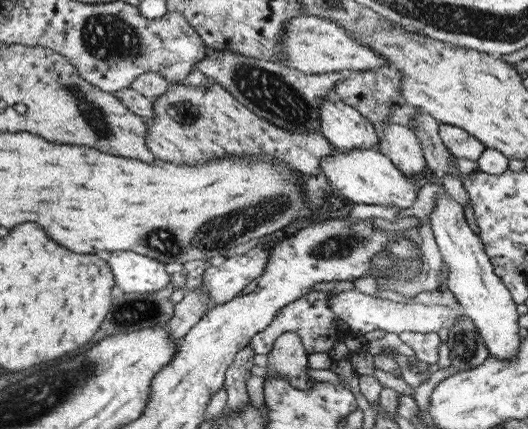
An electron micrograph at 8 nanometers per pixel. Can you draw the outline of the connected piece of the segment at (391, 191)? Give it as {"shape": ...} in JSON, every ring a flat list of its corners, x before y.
{"shape":[[358,148,351,151,335,149,332,155,322,163,324,175,333,188,333,192,345,200,363,204,380,204,397,207,399,210,411,206,418,186,414,186,407,175,397,171,389,159,377,150]]}

